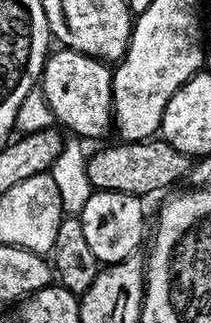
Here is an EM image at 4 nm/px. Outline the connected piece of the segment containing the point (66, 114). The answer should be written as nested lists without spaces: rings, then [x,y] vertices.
[[[56,48],[49,53],[42,75],[42,93],[52,109],[51,117],[84,138],[100,138],[114,122],[112,70],[99,58],[77,50]]]

